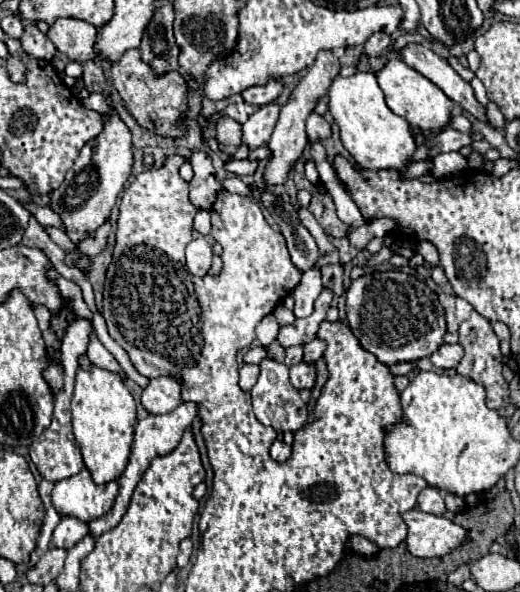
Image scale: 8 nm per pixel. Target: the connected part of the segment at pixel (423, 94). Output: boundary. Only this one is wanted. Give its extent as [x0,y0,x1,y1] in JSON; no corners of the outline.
[377,59,451,147]

